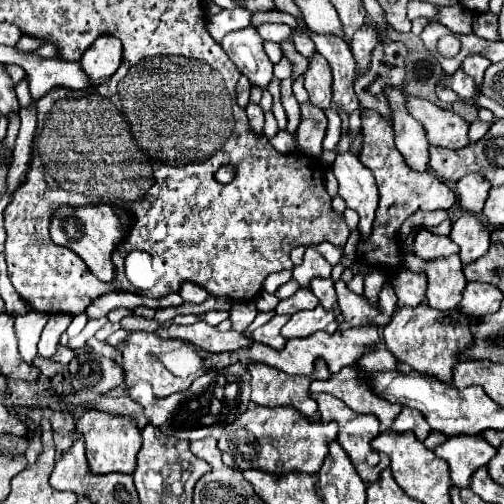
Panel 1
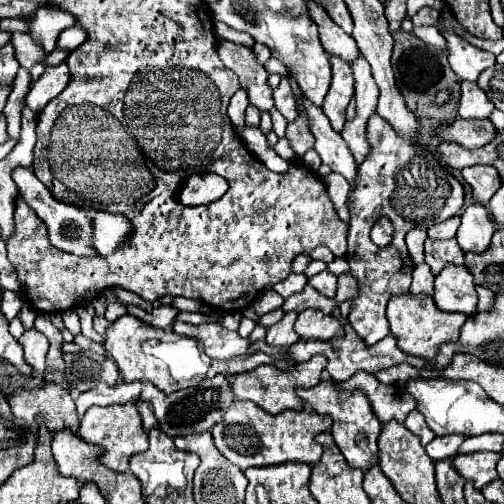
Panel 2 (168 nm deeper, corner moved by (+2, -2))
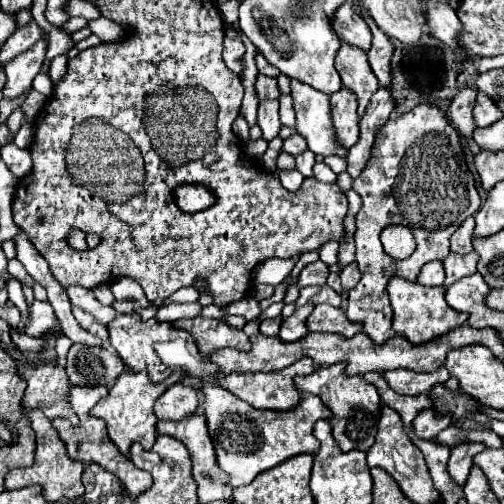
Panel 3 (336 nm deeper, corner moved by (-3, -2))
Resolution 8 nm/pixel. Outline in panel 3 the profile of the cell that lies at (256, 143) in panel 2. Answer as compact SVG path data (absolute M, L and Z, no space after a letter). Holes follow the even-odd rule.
M278 171L278 177L280 177L280 183L284 189L288 191L298 191L302 181L304 181L304 175L300 171Z

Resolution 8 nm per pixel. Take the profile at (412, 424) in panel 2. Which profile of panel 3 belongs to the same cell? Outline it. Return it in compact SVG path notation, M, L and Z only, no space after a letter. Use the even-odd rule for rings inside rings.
M424 409L422 413L418 413L418 417L412 421L412 429L418 437L422 439L434 439L442 429L452 425L452 417L438 417L438 413L434 413L434 409Z

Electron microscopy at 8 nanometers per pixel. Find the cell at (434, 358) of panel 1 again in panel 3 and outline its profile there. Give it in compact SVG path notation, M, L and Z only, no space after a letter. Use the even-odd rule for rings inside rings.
M392 277L388 281L388 295L390 305L394 311L392 329L410 339L414 345L432 341L434 337L440 337L442 333L448 333L450 329L466 323L466 313L454 311L446 299L444 299L444 287L424 287L416 281L408 281L402 277Z

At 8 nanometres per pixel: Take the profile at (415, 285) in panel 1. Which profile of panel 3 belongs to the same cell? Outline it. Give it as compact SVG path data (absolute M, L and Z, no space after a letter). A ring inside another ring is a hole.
M430 261L420 269L416 281L420 285L444 285L444 277L446 273L444 273L442 261Z

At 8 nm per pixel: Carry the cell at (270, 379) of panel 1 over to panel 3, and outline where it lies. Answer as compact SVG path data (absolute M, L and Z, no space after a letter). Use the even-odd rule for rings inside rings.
M300 359L292 363L290 367L284 367L280 371L270 371L270 373L230 373L224 379L218 379L218 383L228 389L232 395L240 397L242 401L250 403L256 409L274 409L274 411L288 411L300 401L300 393L294 384L296 375L308 375L316 369L314 361L310 359Z

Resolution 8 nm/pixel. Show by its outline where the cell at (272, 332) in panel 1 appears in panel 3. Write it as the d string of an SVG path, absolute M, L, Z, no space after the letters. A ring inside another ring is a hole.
M314 305L298 307L288 319L284 319L282 329L280 329L280 339L282 339L282 341L288 341L288 343L302 339L302 337L308 333L306 319L308 319L308 315L312 313L312 309L314 309Z

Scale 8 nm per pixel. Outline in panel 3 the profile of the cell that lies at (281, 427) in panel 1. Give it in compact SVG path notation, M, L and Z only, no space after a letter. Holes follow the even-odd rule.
M204 381L202 393L202 413L214 443L216 463L220 471L228 475L226 483L232 487L248 485L258 473L272 469L298 453L316 453L318 439L312 435L312 427L318 419L330 419L330 409L326 409L322 399L314 395L302 397L300 403L288 411L260 411L212 381Z

